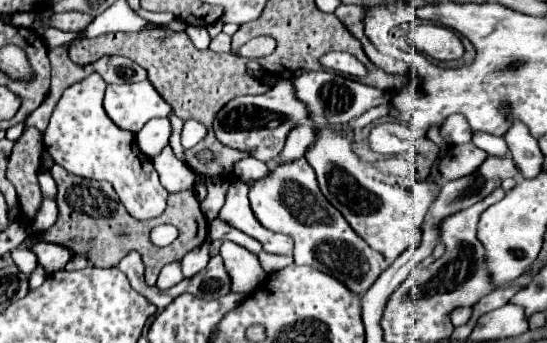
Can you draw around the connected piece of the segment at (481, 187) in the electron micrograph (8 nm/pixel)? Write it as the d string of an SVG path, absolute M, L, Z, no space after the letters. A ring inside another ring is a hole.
M490 155L490 157L478 167L478 171L466 175L464 179L446 181L444 187L440 189L440 195L438 195L436 201L430 205L430 211L428 211L430 217L428 217L428 219L424 221L424 225L422 225L422 243L420 243L416 249L406 251L406 253L402 255L402 259L408 261L406 265L414 267L414 265L418 265L424 257L428 257L428 255L434 251L434 247L436 247L438 241L440 241L438 227L440 227L442 219L446 219L446 217L454 215L454 213L458 213L458 211L464 211L464 209L472 207L474 203L478 203L480 199L484 199L486 195L490 195L496 187L500 187L500 183L502 183L506 177L518 177L518 169L516 169L512 157L492 157L492 155Z

